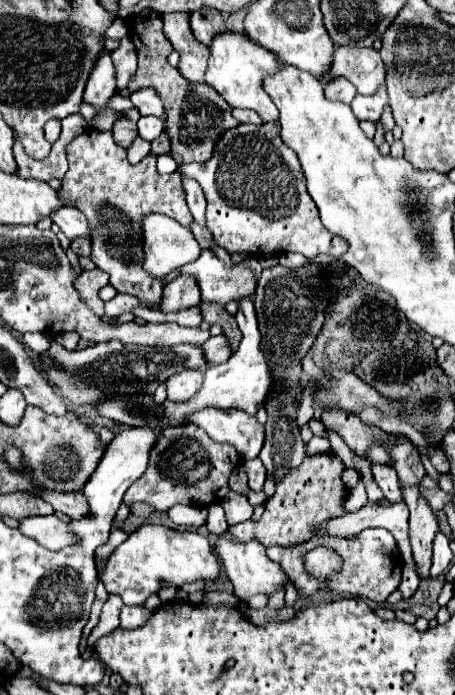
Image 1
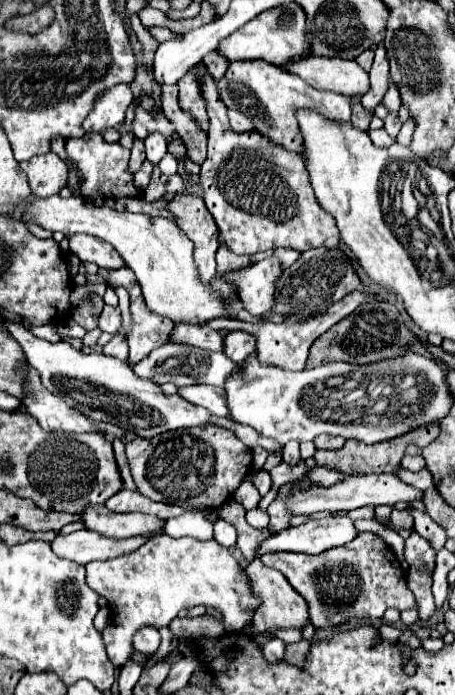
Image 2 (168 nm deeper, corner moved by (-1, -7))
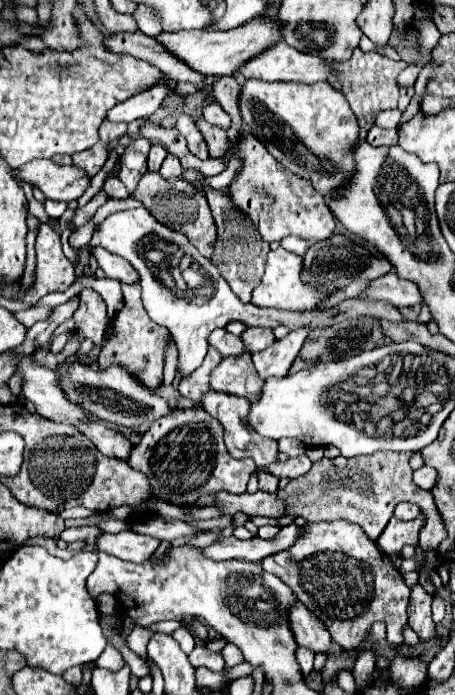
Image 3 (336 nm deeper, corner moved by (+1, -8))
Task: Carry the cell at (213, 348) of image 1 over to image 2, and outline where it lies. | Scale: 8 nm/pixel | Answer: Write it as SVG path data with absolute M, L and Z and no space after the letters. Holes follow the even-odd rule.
M230 331L228 335L224 335L224 351L232 361L242 361L246 359L252 351L256 349L256 341L252 335L244 333L244 331Z

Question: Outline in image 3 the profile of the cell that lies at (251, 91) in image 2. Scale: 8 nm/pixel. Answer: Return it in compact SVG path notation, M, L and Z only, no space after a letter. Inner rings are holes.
M246 80L240 94L240 112L244 118L246 132L260 138L266 150L296 176L312 182L316 192L322 196L338 198L340 190L352 180L354 156L350 154L358 142L358 120L350 110L344 94L332 88L328 82L316 84L296 84L296 82L264 82Z

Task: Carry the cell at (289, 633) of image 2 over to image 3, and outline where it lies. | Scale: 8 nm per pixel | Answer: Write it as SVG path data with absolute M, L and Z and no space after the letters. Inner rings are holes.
M300 646L298 652L296 652L296 658L298 658L300 666L302 666L304 676L310 676L312 670L314 670L314 652L312 652L312 650L304 650L304 648Z

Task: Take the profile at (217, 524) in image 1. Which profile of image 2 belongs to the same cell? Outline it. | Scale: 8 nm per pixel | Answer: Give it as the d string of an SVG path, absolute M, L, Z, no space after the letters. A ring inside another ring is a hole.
M218 517L214 521L214 539L222 545L222 547L234 547L236 545L236 529L222 521L222 517Z

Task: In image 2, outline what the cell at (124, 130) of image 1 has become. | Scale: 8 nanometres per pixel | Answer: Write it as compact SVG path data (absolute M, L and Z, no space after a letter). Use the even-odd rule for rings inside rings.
M134 139L134 145L132 145L132 155L130 155L130 171L138 171L142 161L144 161L144 143L142 139Z

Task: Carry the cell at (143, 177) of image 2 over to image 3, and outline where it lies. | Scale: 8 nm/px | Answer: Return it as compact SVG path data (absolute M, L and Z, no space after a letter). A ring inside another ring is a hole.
M146 172L134 192L134 198L140 200L144 204L144 208L160 224L188 236L188 240L198 248L198 252L202 256L206 256L206 258L212 256L212 248L216 242L216 226L212 222L212 214L210 214L210 208L208 208L208 202L206 202L206 196L202 190L194 188L192 184L188 184L186 180L180 180L180 178L166 180L158 172Z

